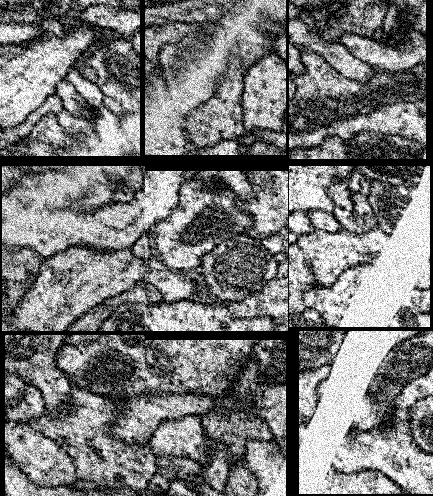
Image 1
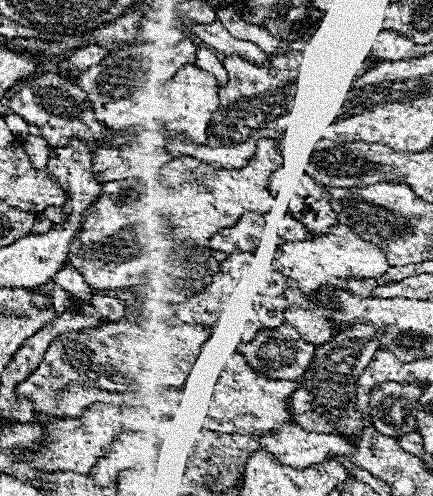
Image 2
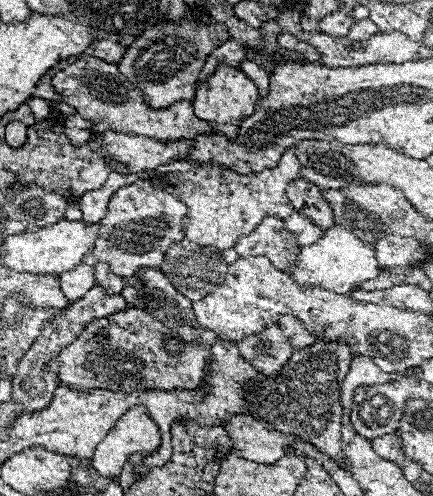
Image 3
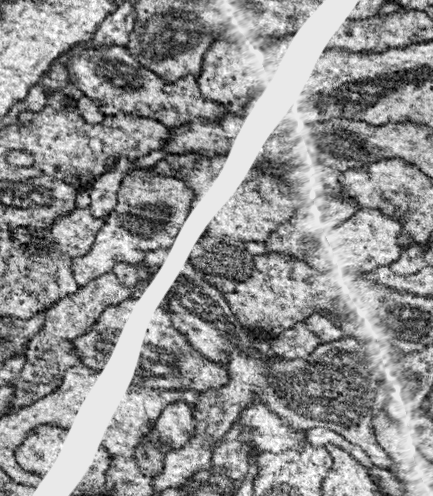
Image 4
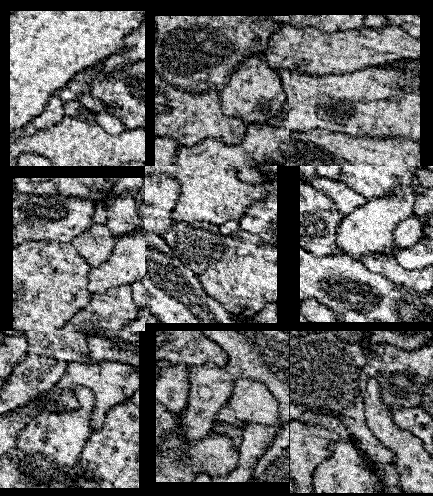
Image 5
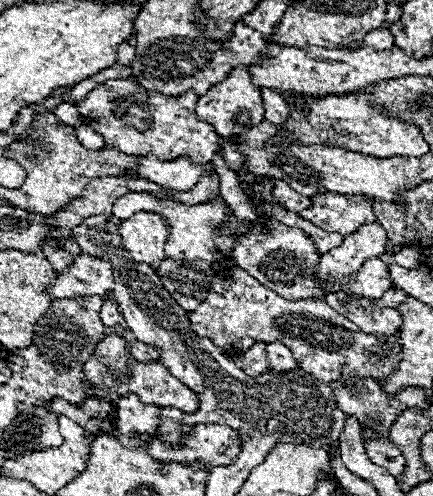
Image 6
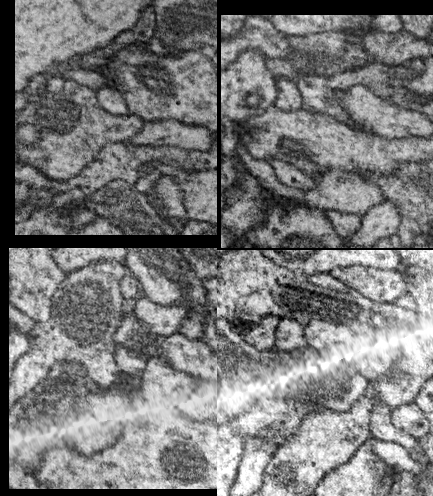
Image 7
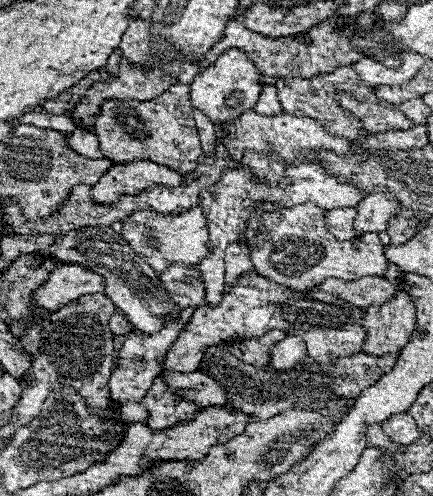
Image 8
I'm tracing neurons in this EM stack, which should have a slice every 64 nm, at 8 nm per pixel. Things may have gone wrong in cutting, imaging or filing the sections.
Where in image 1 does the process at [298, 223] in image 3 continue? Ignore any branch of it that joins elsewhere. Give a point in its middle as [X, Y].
[320, 220]

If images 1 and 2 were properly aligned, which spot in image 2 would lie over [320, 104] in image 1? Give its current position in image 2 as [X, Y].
[248, 107]

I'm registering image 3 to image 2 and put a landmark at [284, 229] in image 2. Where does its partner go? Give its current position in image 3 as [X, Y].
[292, 231]

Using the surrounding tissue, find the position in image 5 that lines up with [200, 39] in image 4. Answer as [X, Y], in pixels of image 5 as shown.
[224, 58]

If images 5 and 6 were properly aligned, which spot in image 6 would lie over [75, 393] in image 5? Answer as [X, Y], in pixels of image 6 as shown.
[59, 426]

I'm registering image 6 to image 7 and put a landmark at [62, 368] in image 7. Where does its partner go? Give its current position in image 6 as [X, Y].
[39, 396]

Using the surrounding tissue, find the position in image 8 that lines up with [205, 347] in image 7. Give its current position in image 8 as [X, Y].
[199, 376]

